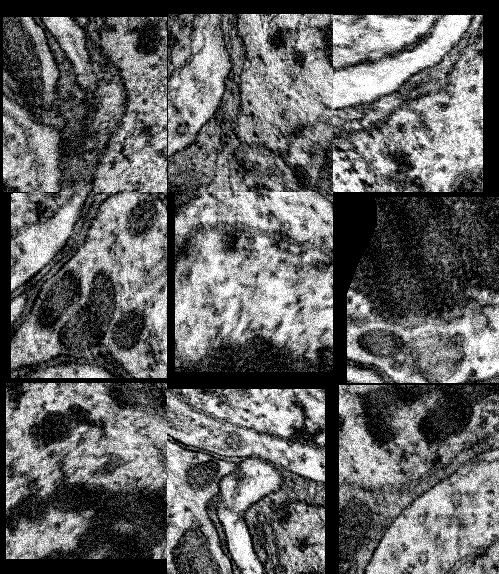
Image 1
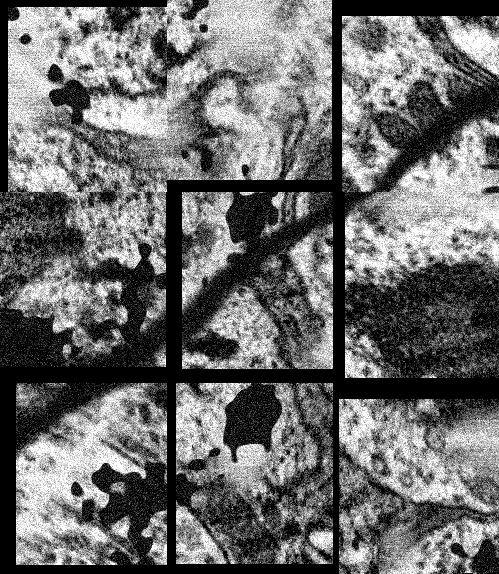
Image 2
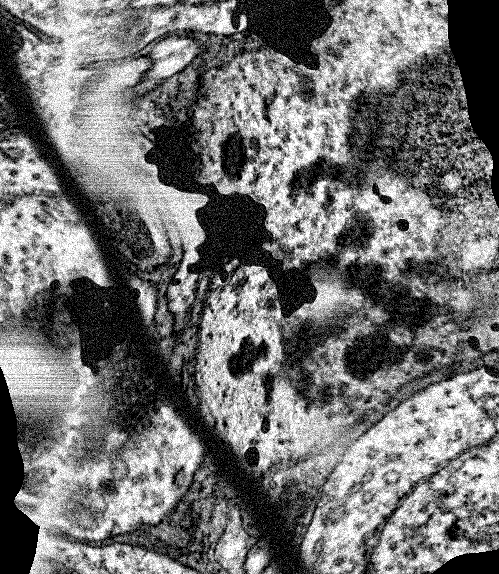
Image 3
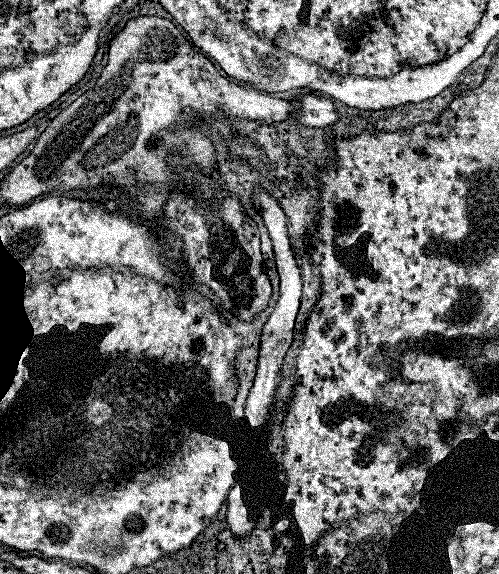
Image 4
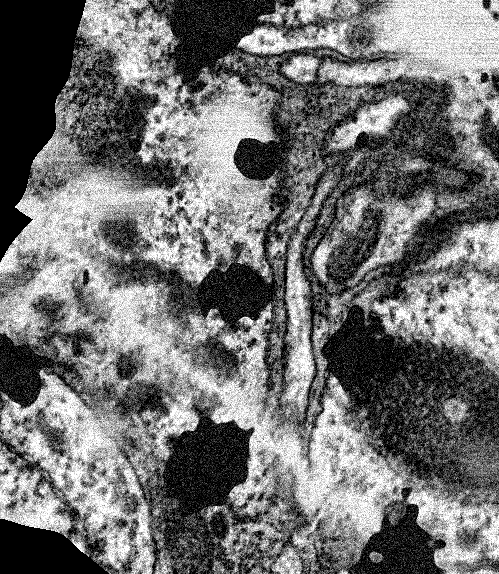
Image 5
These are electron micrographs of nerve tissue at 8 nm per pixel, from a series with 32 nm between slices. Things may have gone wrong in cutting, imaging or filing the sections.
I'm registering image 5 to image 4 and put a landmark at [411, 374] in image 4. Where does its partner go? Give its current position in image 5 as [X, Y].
[156, 308]

